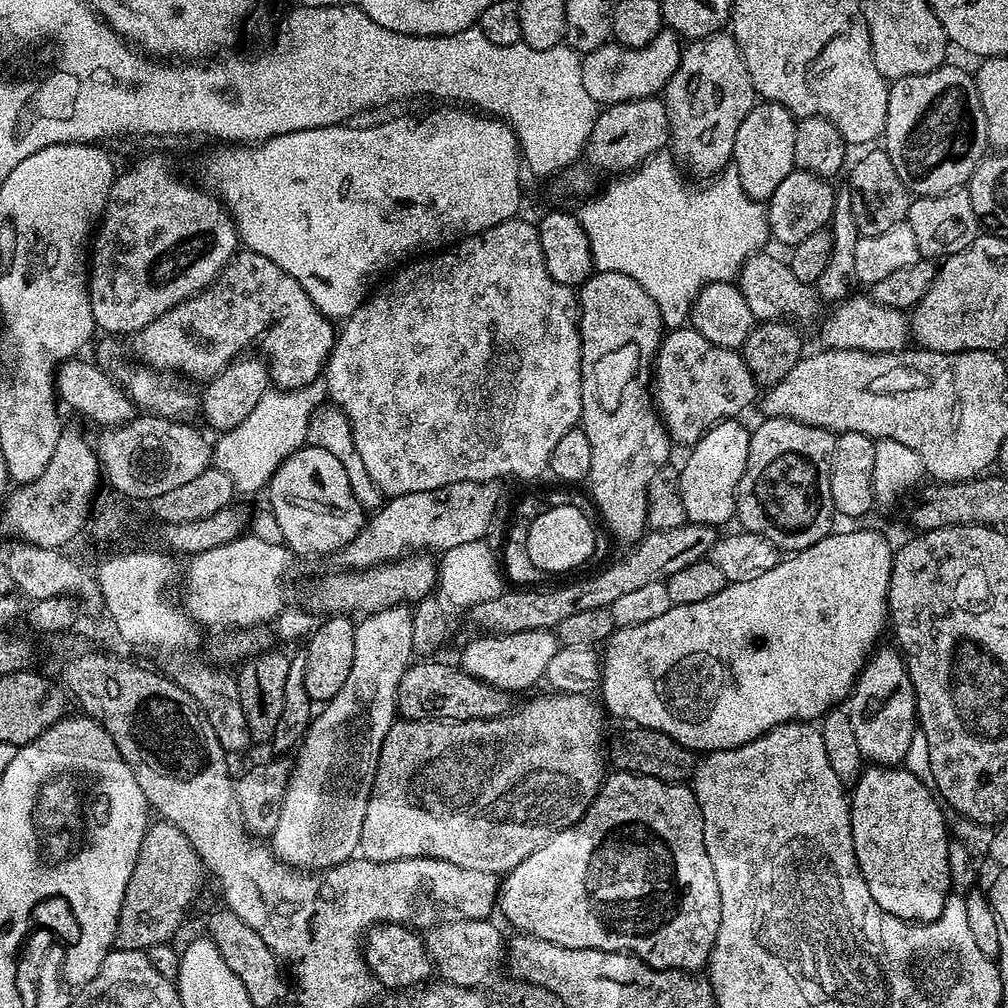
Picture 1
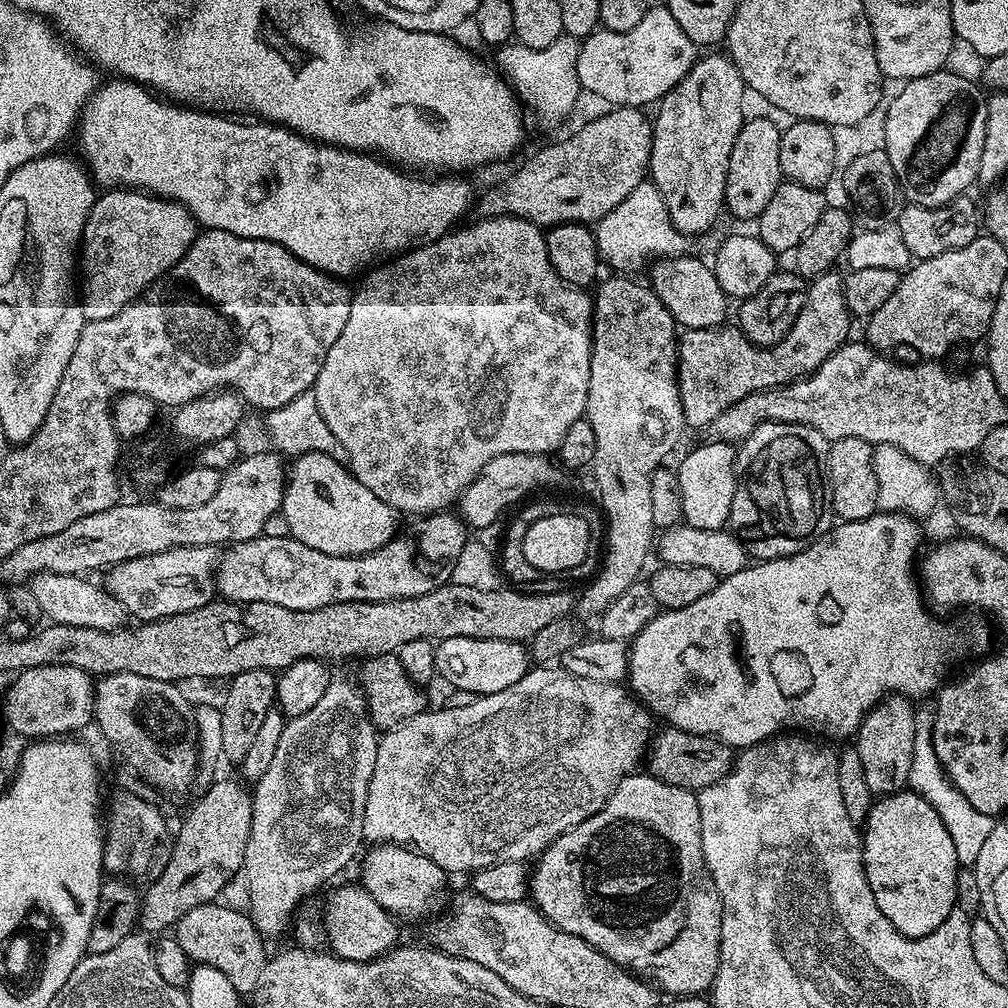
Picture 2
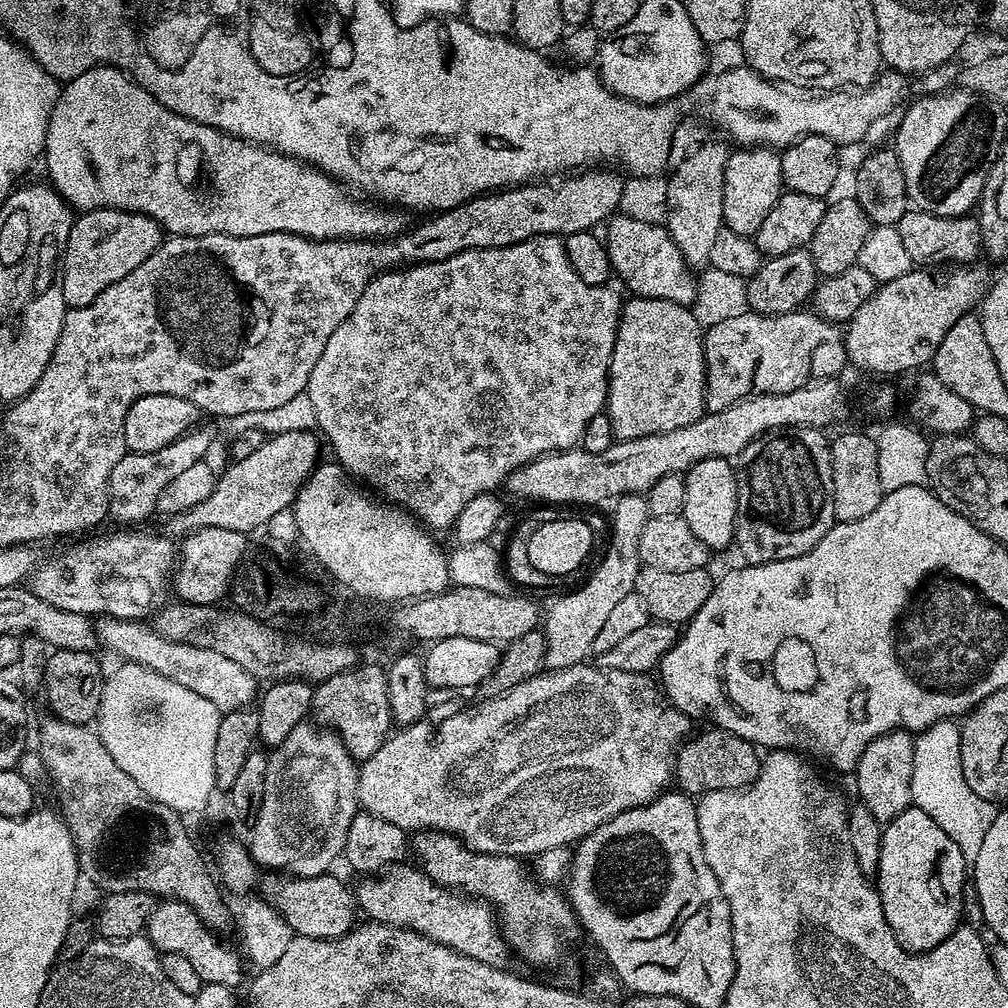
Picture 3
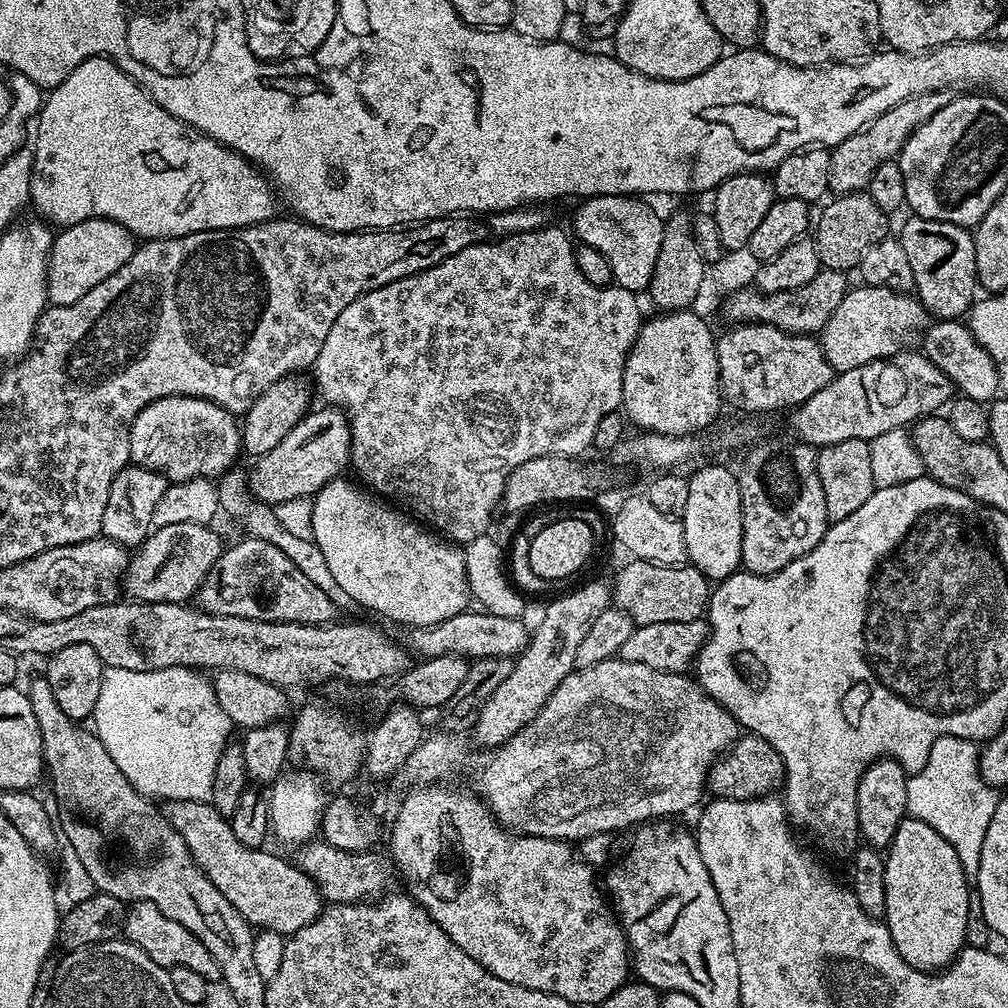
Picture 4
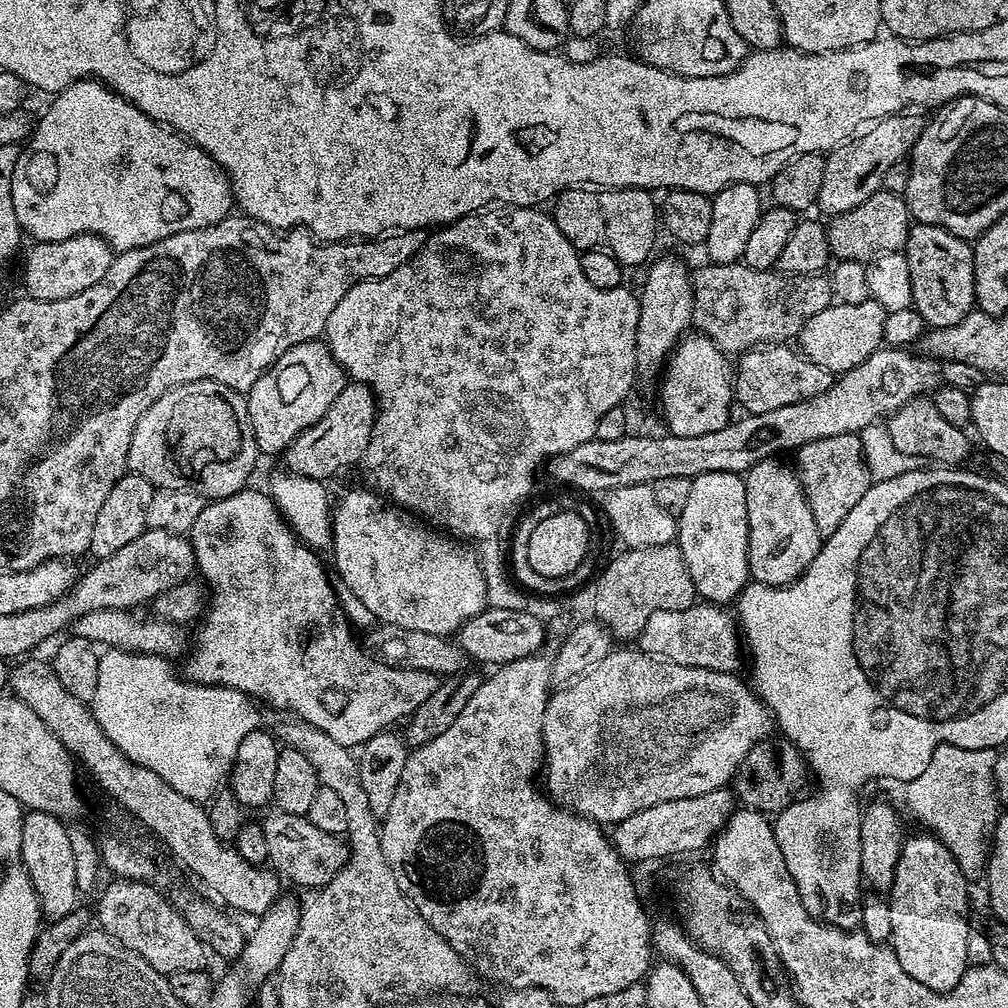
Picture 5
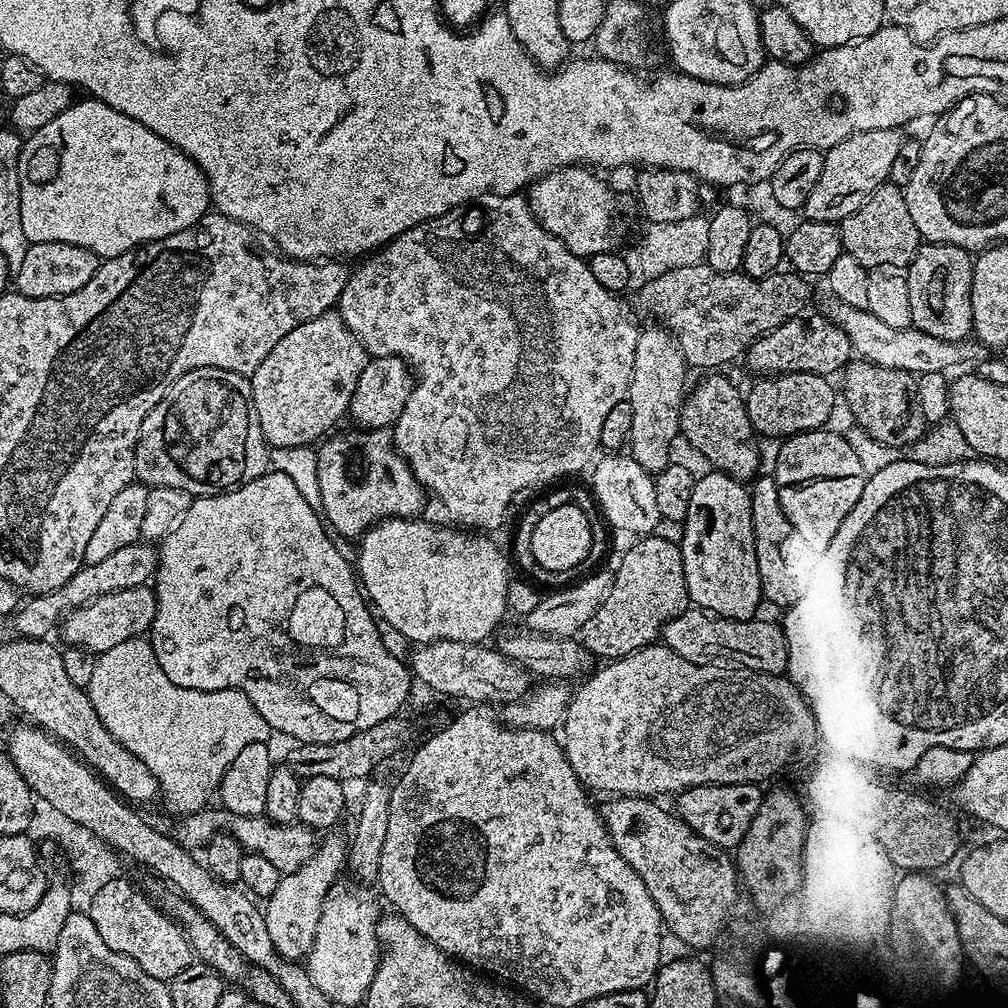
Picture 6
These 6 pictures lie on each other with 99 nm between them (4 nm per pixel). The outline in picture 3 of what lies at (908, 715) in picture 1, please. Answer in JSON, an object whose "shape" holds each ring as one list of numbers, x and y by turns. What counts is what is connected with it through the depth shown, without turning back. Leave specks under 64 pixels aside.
{"shape":[[897,730,887,732,884,736,874,738,862,750,862,758,856,764,854,779,856,779,856,792,859,803,874,814,880,822,887,822,898,818,902,810,912,804,912,791,910,778,914,778,914,736,911,732]]}

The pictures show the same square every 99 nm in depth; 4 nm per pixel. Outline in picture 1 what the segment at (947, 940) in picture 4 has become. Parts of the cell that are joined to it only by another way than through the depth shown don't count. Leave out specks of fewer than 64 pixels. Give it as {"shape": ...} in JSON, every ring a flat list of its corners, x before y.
{"shape":[[903,766,865,767,851,785,850,792,854,854,874,902,878,902,886,914,894,914,903,920,917,924,934,922,942,914,952,892,950,864,947,862,950,828,947,823,944,825,945,809,937,793]]}

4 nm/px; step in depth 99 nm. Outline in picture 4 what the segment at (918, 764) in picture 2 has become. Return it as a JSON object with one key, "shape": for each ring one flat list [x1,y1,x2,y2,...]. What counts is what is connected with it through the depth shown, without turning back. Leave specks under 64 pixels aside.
{"shape":[[957,736,938,738,936,744,930,746,926,766,911,773,906,786,908,816,926,822,930,830,938,830,938,834,954,846,954,854,958,854,958,862,962,862,964,875,969,878,975,878,978,874,982,842,986,838,986,830,990,830,999,801,997,789,989,786,980,773,977,741]]}

